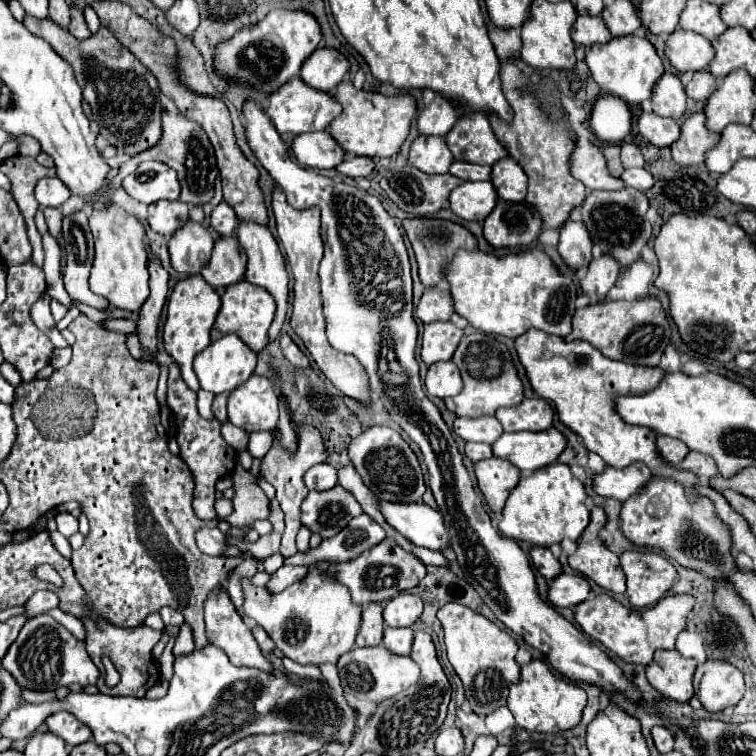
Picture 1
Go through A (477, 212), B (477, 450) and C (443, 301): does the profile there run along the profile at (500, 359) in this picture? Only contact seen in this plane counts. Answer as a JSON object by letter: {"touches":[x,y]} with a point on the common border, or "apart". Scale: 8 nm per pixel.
{"A":"apart","B":"apart","C":"apart"}

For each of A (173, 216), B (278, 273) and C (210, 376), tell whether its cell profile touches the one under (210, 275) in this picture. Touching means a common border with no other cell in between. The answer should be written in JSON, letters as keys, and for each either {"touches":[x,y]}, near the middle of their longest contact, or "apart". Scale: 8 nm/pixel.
{"A":"apart","B":{"touches":[245,255]},"C":"apart"}

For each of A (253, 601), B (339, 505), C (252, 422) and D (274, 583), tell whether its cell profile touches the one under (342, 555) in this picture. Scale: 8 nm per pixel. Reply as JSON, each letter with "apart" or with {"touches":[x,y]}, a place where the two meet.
{"A":{"touches":[320,560]},"B":{"touches":[343,528]},"C":"apart","D":{"touches":[297,564]}}

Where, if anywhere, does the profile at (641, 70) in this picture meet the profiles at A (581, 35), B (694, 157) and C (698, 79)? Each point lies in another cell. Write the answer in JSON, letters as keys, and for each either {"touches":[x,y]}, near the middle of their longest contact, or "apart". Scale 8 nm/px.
{"A":{"touches":[600,43]},"B":"apart","C":"apart"}

